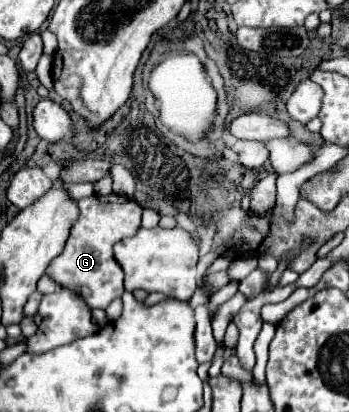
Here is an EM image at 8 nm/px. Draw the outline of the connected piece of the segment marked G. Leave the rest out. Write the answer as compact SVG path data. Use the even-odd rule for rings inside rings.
M117 193L91 195L75 203L79 207L79 217L69 231L63 253L49 263L45 273L61 289L77 291L91 309L105 309L115 297L123 295L123 269L113 257L113 245L137 233L141 227L141 207L137 201Z

